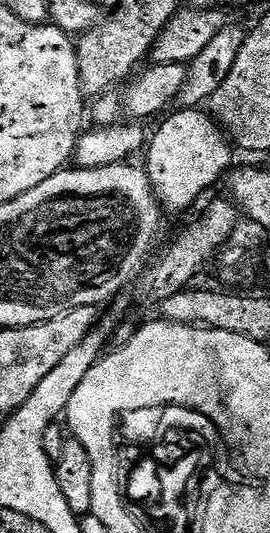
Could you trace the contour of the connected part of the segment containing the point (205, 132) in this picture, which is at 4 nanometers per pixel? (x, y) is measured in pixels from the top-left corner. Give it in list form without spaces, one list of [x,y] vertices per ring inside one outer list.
[[[176,109],[165,114],[159,123],[160,128],[153,135],[151,132],[146,143],[148,179],[165,212],[184,211],[203,191],[210,190],[233,170],[234,147],[220,130],[220,124],[204,109]]]

